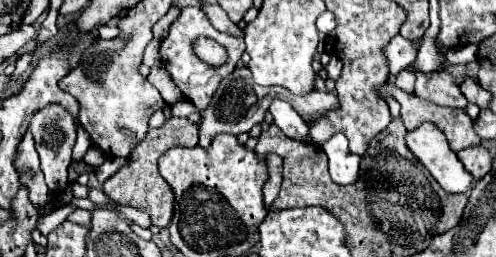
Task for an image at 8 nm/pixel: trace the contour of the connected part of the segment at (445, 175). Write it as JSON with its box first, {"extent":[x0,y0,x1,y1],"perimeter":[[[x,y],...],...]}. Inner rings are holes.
{"extent":[406,122,476,194],"perimeter":[[[424,122],[420,128],[408,132],[406,144],[448,194],[468,194],[476,184],[450,150],[446,136],[434,124]]]}

